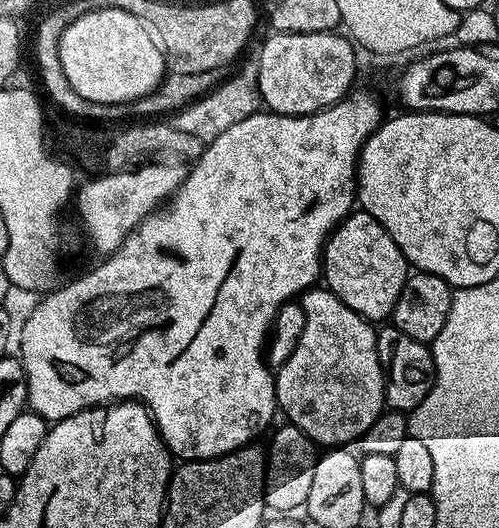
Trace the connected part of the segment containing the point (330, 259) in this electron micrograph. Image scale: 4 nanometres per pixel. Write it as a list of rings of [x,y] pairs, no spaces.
[[[352,212],[327,239],[321,266],[326,288],[371,323],[378,323],[382,317],[390,318],[408,276],[407,260],[397,243],[393,243],[389,231],[365,212]]]

